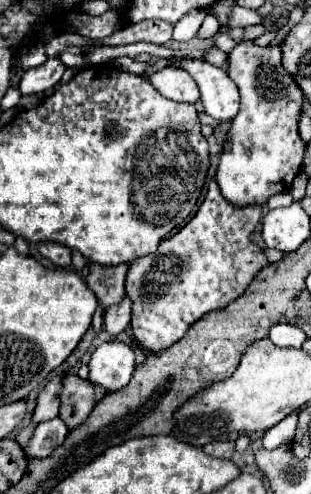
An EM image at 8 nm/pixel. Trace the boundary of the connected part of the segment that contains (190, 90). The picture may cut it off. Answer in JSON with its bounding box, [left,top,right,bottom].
[144,66,200,102]

